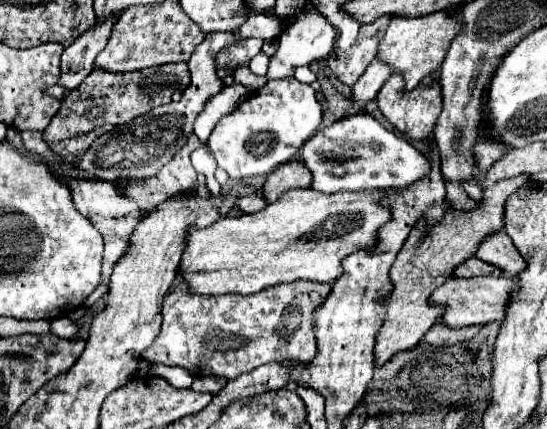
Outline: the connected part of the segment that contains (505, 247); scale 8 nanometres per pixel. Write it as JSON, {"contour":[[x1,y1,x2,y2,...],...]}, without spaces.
{"contour":[[504,230,486,236,476,250,476,258,494,264,502,270,502,274,506,274,506,278,514,278,518,276,518,272,526,268,526,260,518,254,518,250,514,248]]}

